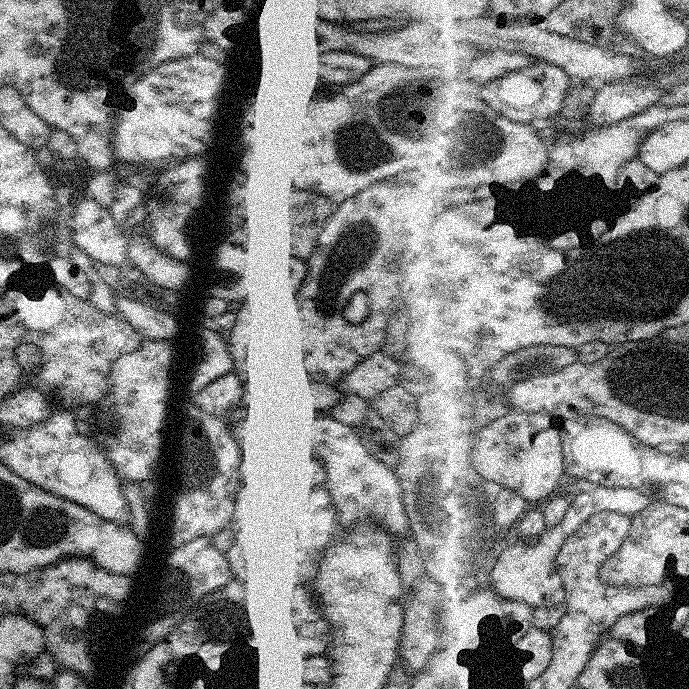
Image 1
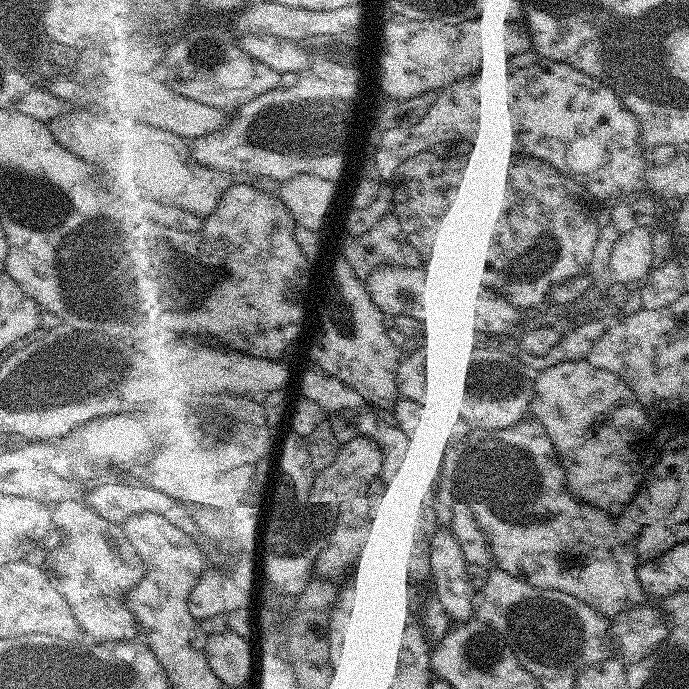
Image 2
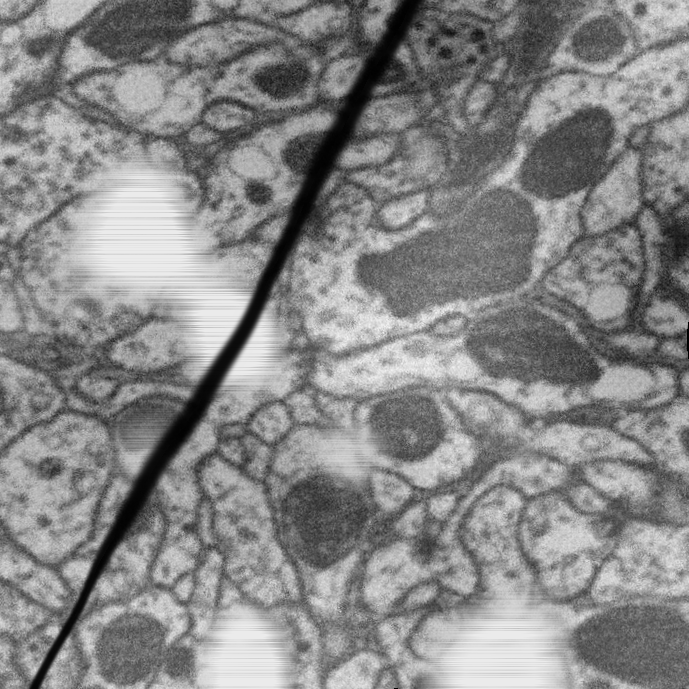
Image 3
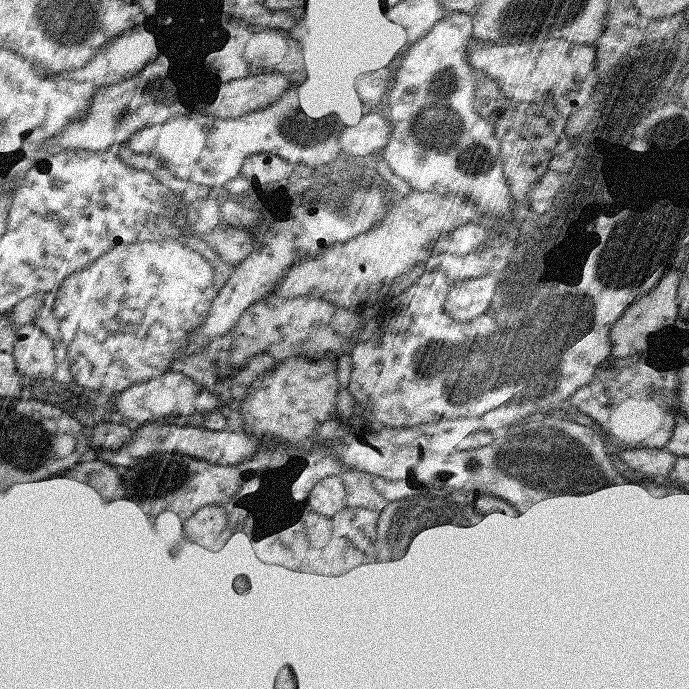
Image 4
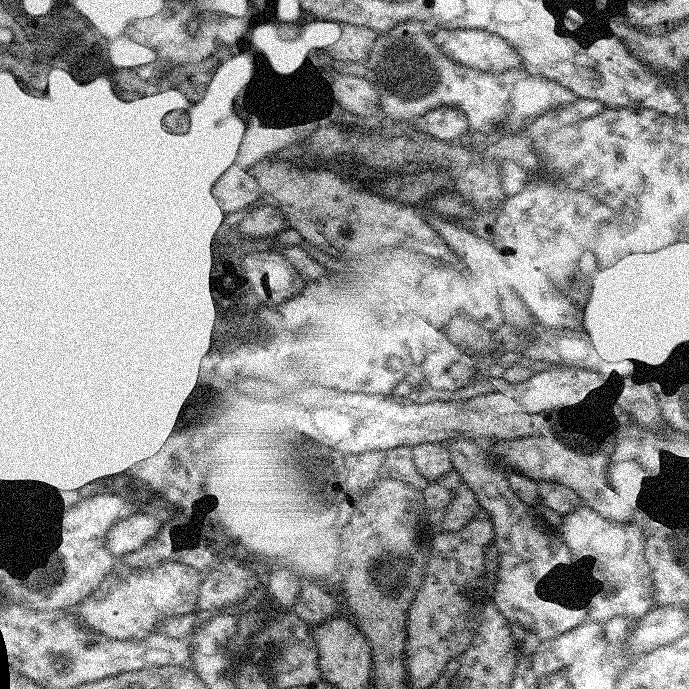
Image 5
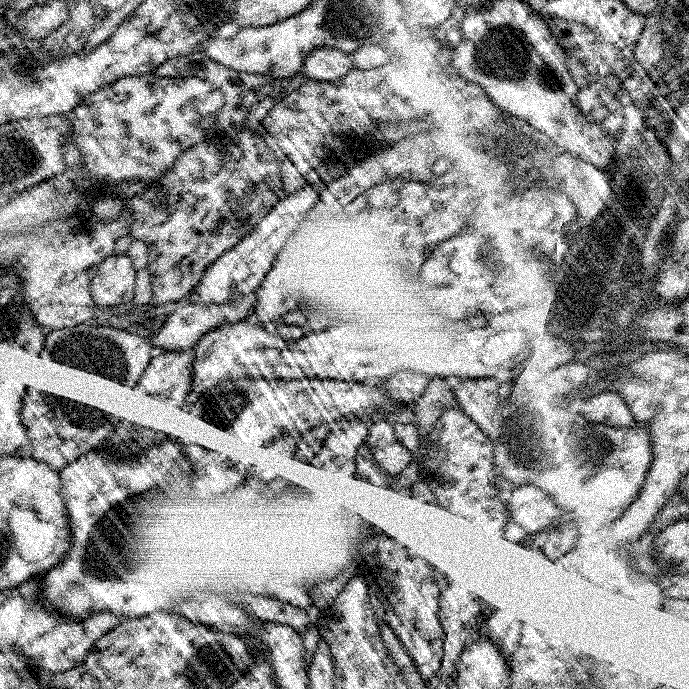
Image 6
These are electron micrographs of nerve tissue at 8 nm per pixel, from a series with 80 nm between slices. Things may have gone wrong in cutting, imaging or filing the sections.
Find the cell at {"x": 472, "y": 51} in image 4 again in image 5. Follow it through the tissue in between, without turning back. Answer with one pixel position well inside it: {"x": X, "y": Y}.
{"x": 160, "y": 35}

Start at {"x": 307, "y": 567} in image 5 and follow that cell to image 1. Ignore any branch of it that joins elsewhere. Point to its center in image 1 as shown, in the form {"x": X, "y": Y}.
{"x": 505, "y": 506}

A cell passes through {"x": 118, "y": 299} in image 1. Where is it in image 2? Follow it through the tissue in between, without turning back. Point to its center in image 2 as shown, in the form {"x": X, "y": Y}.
{"x": 576, "y": 345}

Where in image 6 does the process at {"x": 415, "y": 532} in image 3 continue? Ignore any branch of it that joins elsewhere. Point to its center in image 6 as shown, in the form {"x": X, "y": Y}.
{"x": 502, "y": 623}

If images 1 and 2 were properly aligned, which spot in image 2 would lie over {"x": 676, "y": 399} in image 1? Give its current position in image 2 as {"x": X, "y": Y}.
{"x": 38, "y": 387}

